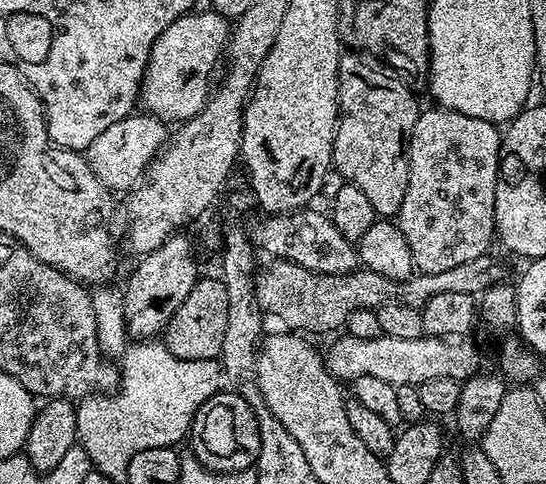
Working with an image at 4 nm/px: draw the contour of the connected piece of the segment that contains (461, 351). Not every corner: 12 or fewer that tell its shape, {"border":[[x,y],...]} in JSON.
{"border":[[342,335],[328,353],[339,382],[395,386],[475,376],[470,345]]}

